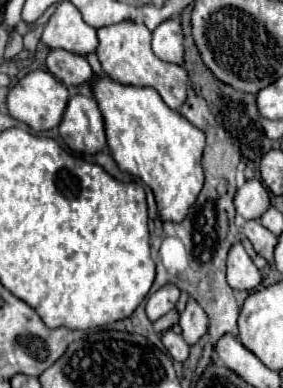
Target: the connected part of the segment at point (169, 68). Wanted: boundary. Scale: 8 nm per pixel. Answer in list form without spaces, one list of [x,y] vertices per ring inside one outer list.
[[[117,23],[111,27],[103,27],[97,31],[99,47],[97,57],[103,65],[105,75],[121,85],[135,85],[135,87],[153,87],[169,109],[179,109],[187,101],[189,89],[189,75],[183,65],[161,61],[151,49],[151,31],[139,23]]]

